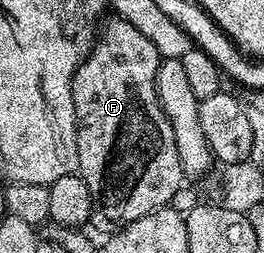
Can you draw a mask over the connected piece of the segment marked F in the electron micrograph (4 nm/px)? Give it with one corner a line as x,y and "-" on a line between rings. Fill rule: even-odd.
110,16
101,23
94,46
83,58
82,63
78,65
78,71
74,73
74,78
70,82
72,84
72,100
76,108
76,120
78,121
77,173
81,174
84,184
88,184
88,192
92,192
94,212
90,215
89,225
95,226
102,233
102,236
109,236
121,230
123,226
132,224
152,212
169,207
172,196
176,196
176,192
183,189
184,186
182,165
176,156
176,140
172,136
172,124
168,124
168,116
164,116
164,108
160,108
160,100
156,96
156,72
159,61
158,49
148,40
148,36
143,36
136,28
132,28
132,24
128,24
128,20

